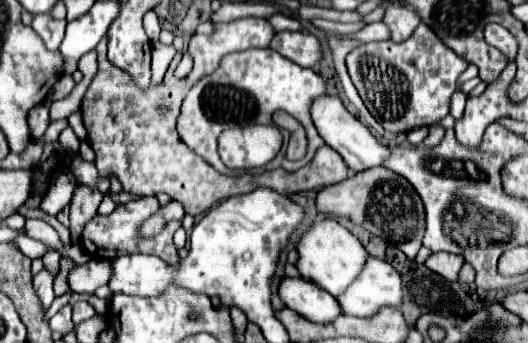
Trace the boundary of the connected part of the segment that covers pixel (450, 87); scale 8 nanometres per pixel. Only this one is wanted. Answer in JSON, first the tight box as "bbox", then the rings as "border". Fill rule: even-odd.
{"bbox":[347,24,469,132],"border":[[[419,24],[411,38],[401,44],[391,40],[359,44],[347,56],[349,76],[359,96],[389,132],[409,132],[445,118],[449,114],[455,82],[467,66],[469,62],[445,48],[425,24]]]}

